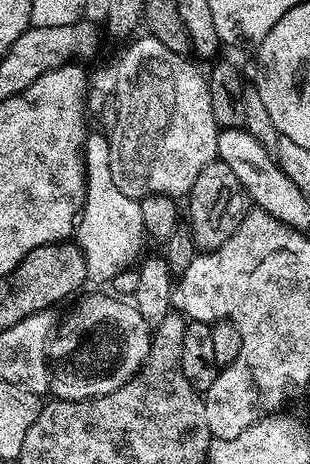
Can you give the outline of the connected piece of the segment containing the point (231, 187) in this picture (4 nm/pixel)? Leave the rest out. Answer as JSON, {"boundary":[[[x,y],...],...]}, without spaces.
{"boundary":[[[221,160],[208,164],[195,178],[195,186],[187,194],[189,200],[189,227],[187,232],[193,237],[194,246],[201,252],[215,252],[243,222],[243,218],[251,210],[251,201],[243,182],[235,178],[231,166]]]}

